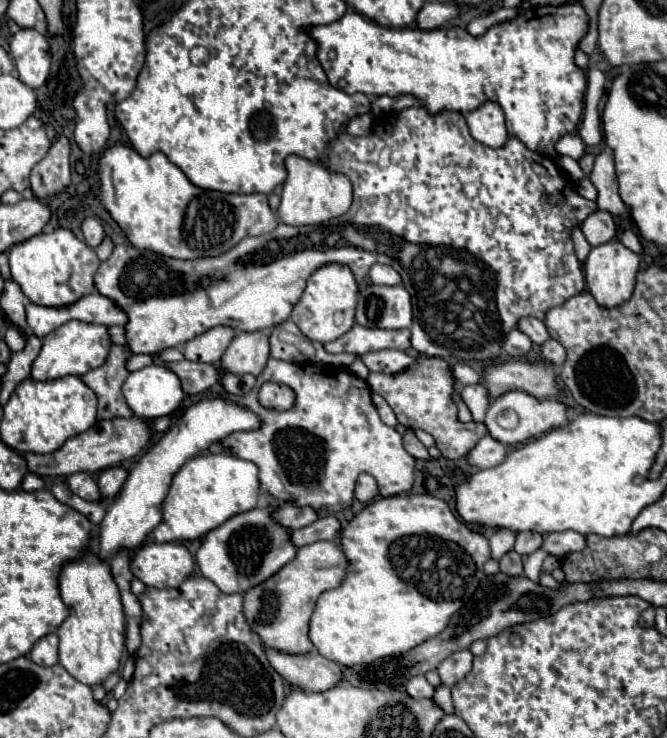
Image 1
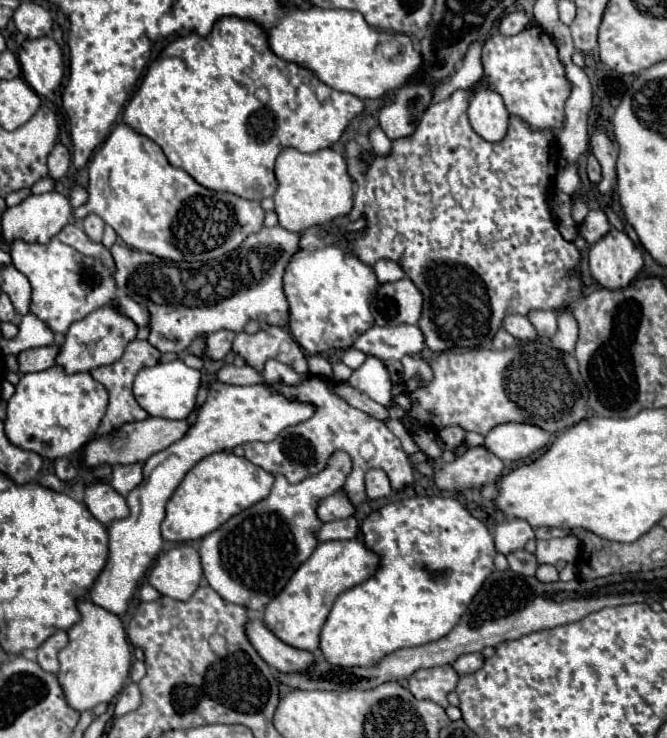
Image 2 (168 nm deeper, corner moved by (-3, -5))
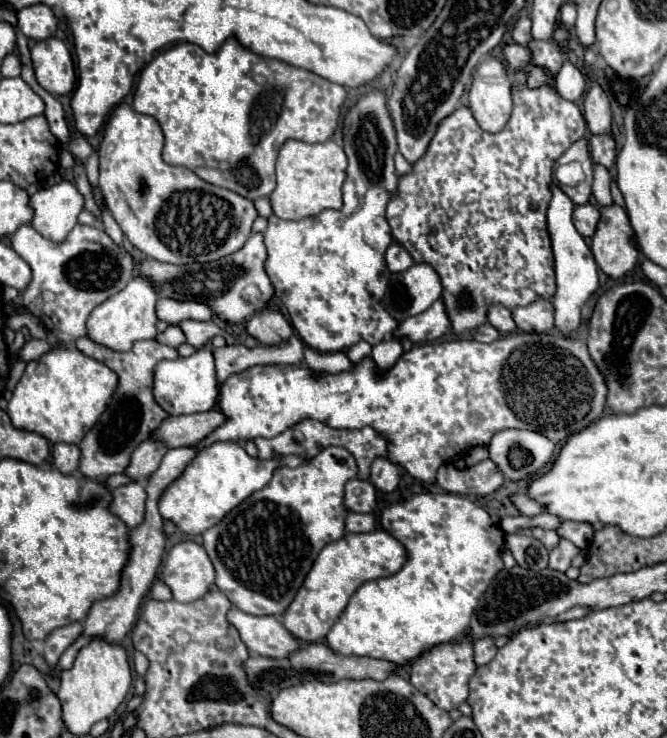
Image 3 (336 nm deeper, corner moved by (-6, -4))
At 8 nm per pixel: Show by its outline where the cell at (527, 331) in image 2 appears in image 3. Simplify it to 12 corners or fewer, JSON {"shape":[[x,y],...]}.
{"shape":[[492,304],[486,318],[502,334],[518,332],[510,310]]}

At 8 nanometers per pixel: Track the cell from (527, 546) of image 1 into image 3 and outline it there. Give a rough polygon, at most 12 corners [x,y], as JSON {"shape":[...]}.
{"shape":[[564,522],[556,532],[582,550],[592,542],[592,524]]}

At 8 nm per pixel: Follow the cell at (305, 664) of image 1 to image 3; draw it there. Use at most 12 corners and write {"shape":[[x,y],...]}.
{"shape":[[228,610],[250,654],[286,658],[300,648],[276,616]]}

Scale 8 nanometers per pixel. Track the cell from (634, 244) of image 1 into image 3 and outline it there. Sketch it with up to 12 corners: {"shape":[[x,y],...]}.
{"shape":[[594,164],[592,194],[600,206],[612,204],[610,172]]}

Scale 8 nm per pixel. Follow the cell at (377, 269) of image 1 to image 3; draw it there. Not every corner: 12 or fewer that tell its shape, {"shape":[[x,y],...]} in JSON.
{"shape":[[392,242],[386,262],[392,272],[408,270],[414,264],[402,244]]}

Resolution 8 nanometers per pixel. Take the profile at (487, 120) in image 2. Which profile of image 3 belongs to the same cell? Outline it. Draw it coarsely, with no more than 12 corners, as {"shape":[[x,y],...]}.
{"shape":[[488,54],[472,74],[470,110],[486,132],[512,114],[504,60]]}

